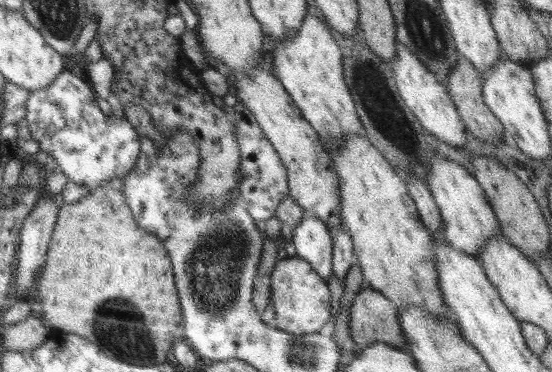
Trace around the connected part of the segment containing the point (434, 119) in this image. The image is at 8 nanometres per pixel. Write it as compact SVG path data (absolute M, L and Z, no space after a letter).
M395 41L395 57L389 63L393 67L392 70L401 99L406 108L409 108L414 117L417 118L418 123L423 126L423 129L447 145L452 145L457 149L465 147L466 127L447 93L447 85L439 83L435 74L431 73L411 51L397 41Z

